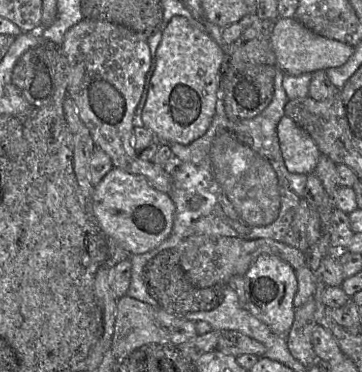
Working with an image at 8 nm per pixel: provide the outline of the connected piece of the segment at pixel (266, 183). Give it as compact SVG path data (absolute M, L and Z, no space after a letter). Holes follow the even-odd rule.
M276 66L272 100L257 116L231 121L219 102L219 112L214 115L208 130L201 137L189 144L164 143L180 160L179 166L170 174L170 197L175 205L173 227L169 236L156 248L143 254L129 254L131 279L126 295L159 308L143 282L143 268L156 254L176 247L192 235L243 240L269 238L283 243L299 202L305 198L307 175L288 171L279 146L277 125L285 115L284 108L289 99L309 96L311 76L312 73L285 74ZM195 194L203 198L197 210L189 206Z

